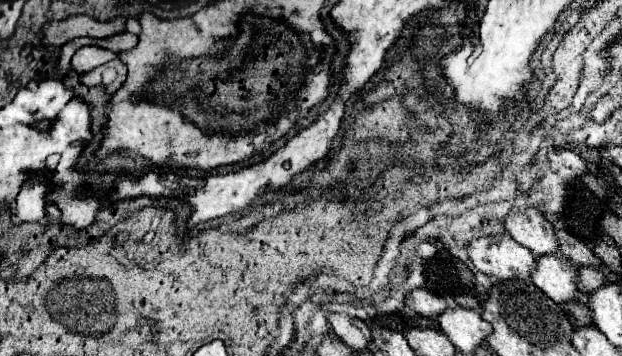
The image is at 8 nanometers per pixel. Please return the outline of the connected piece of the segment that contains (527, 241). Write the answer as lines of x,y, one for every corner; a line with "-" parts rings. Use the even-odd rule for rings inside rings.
532,206
514,208
514,216
506,216
506,232
536,256
558,252
552,224

